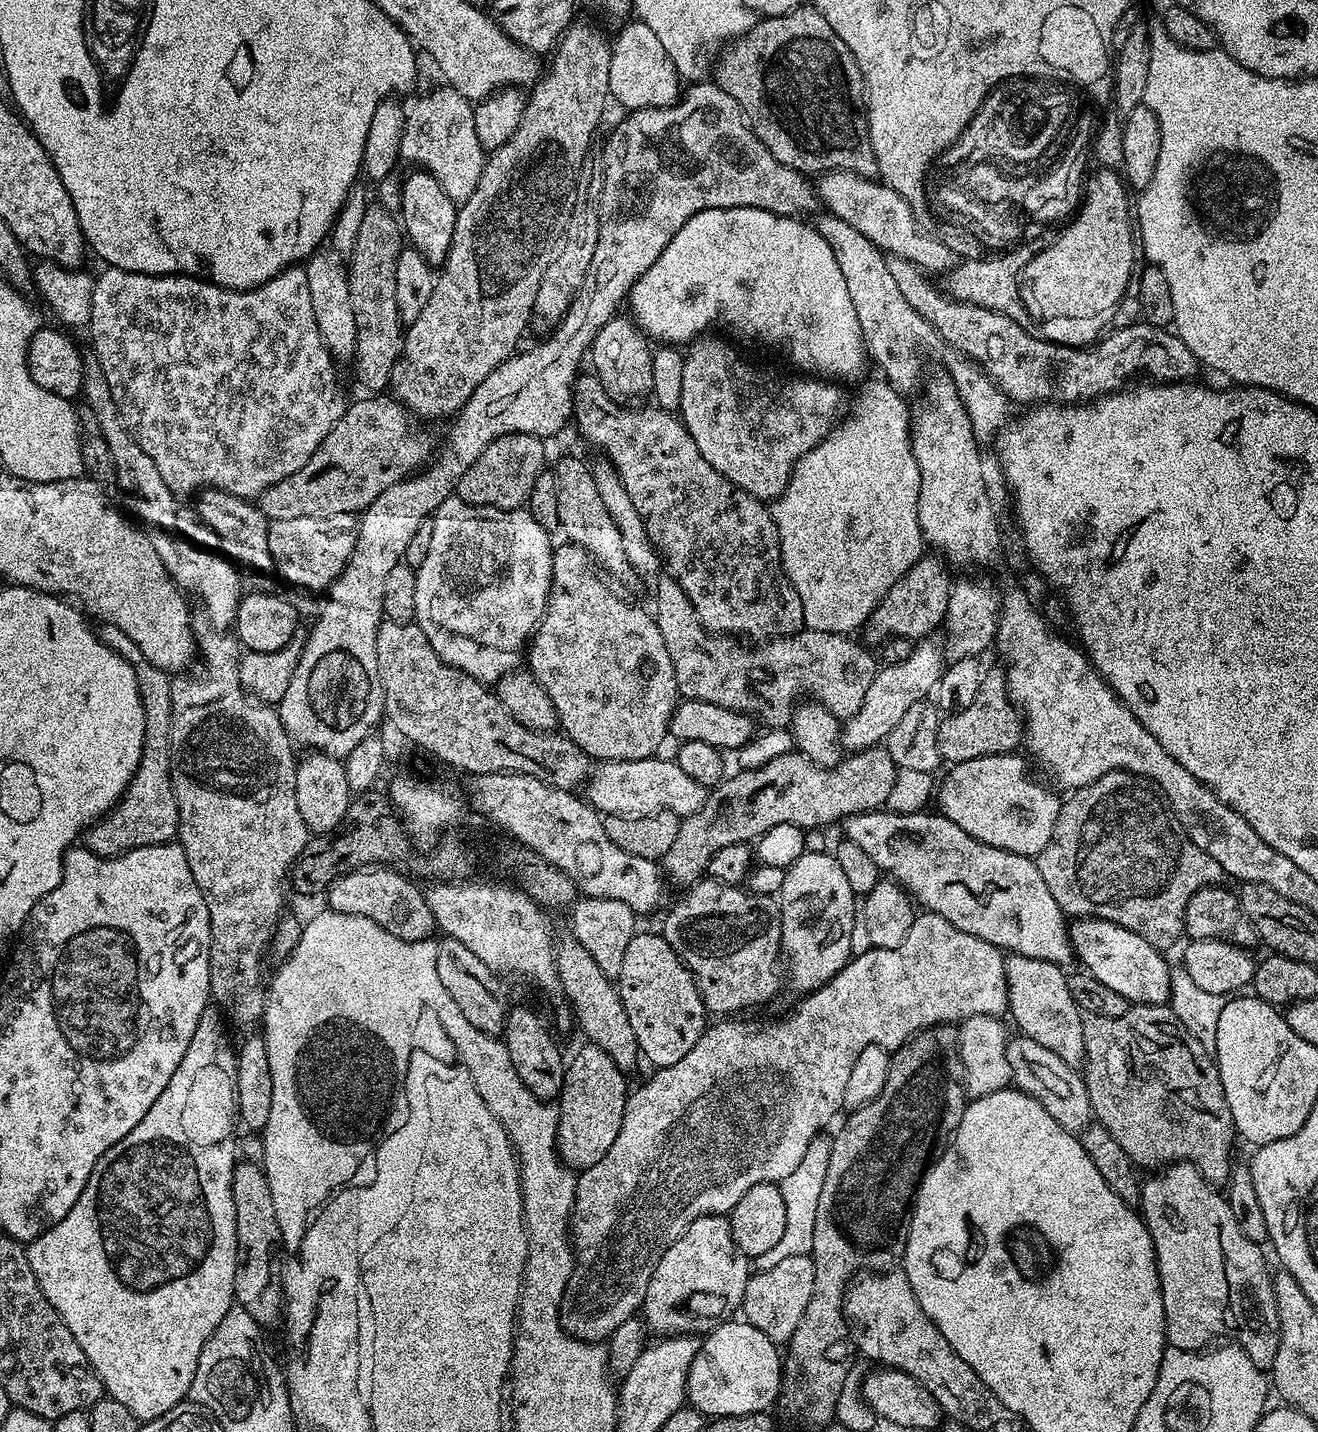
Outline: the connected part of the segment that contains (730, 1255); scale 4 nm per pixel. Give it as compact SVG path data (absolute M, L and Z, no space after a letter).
M727 1215L703 1216L690 1222L688 1229L662 1254L654 1274L646 1286L646 1298L642 1309L642 1319L649 1333L657 1332L657 1337L679 1336L681 1334L707 1334L724 1321L731 1321L732 1311L744 1302L746 1282L750 1275L750 1260L738 1250L730 1234Z

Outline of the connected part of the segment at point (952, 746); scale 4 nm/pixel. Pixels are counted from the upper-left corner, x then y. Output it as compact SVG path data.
M999 667L987 669L978 686L974 702L966 710L945 715L938 730L938 750L941 761L949 765L970 762L974 758L1003 756L1021 747L1026 731L1025 721L1012 699L1008 697L1008 687L1003 671Z

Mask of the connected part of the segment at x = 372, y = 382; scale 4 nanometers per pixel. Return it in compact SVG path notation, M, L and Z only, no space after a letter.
M370 206L347 261L350 306L354 306L356 327L356 380L372 394L383 393L391 385L392 371L404 349L406 325L398 314L394 270L398 270L398 254L405 244L401 221L397 217L395 220L384 208Z

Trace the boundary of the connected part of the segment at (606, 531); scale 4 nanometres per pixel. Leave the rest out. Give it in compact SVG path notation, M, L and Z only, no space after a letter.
M579 455L566 456L554 464L560 528L568 535L565 537L571 543L577 544L579 548L585 548L597 565L605 564L610 571L616 572L628 563L627 556L623 552L622 534L618 534L618 526L614 526L610 510L606 510L606 505L598 494L598 486L592 477L591 467L587 463L584 465L580 459Z

